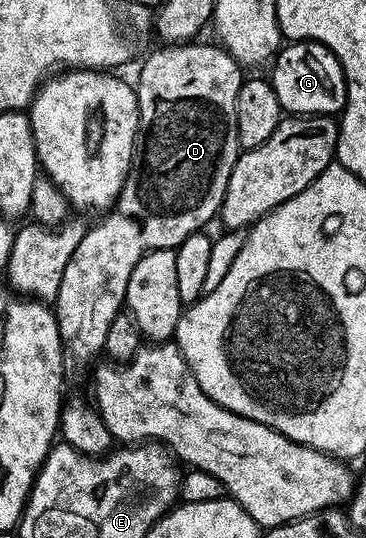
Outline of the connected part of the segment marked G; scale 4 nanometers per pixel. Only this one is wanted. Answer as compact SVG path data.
M319 41L284 44L273 58L269 80L287 115L339 115L347 103L347 80L341 63Z

